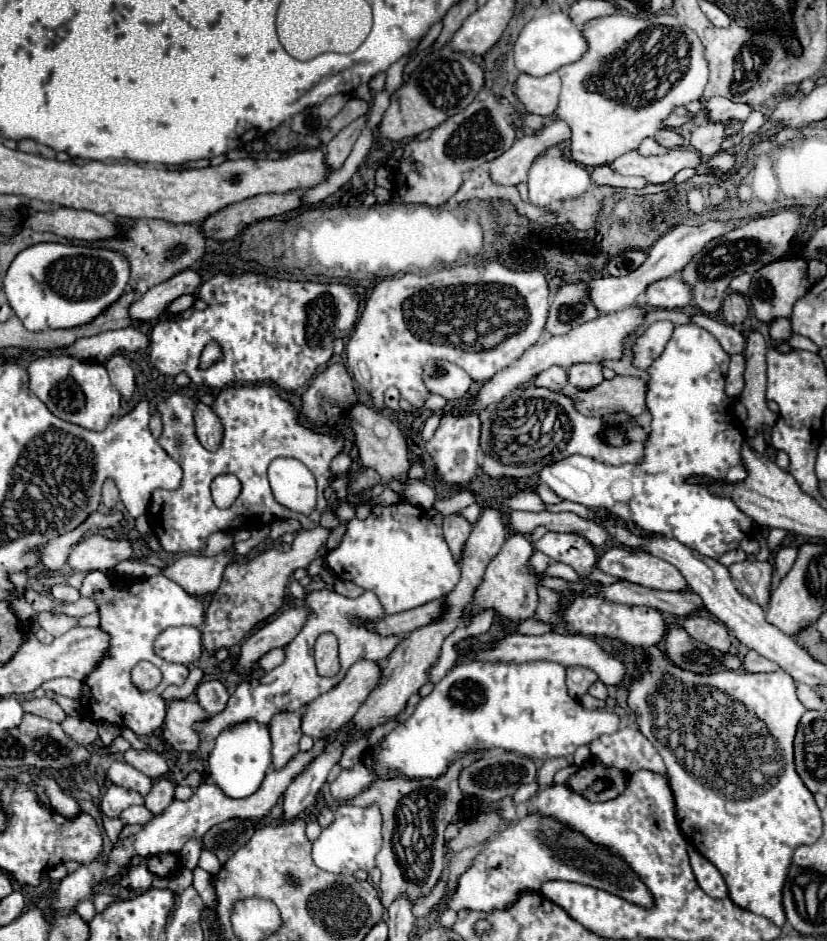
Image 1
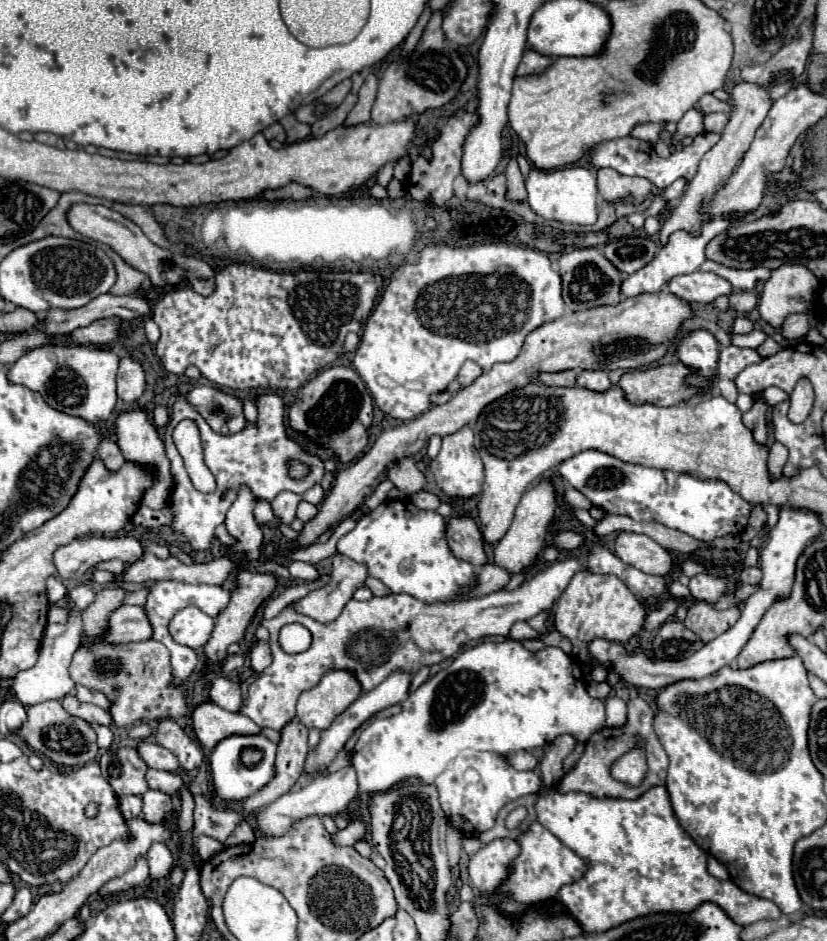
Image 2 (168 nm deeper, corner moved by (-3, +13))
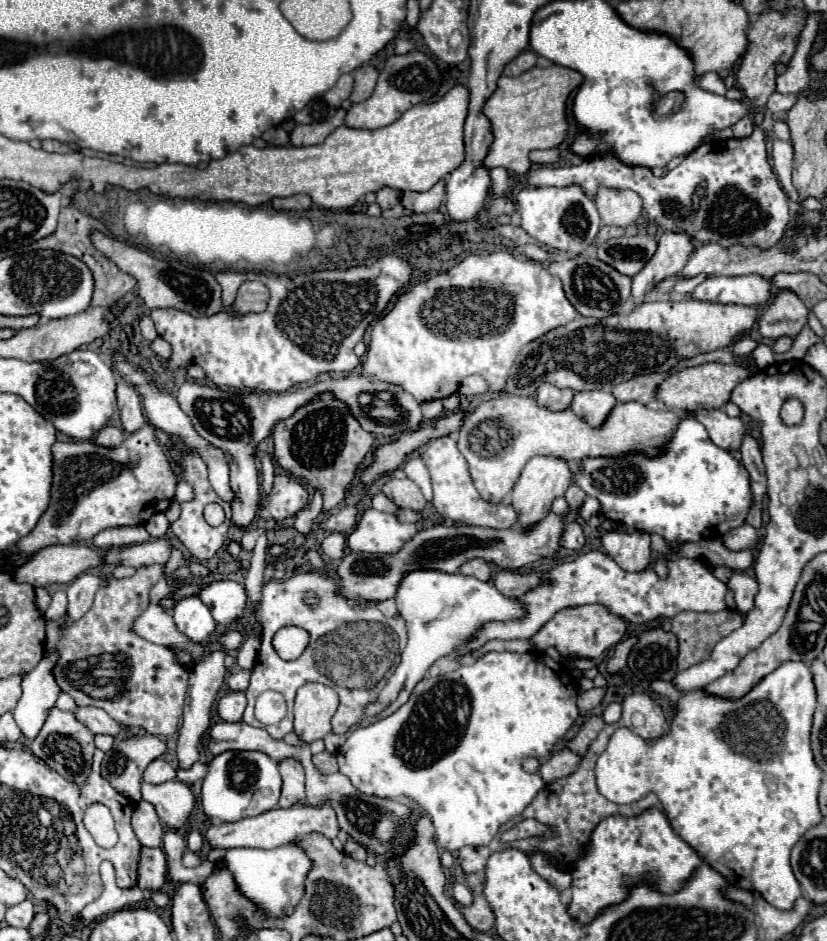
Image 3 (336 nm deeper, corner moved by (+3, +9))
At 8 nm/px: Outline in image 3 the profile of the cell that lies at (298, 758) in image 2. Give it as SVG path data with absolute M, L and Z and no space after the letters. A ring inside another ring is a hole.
M280 760L278 770L282 774L282 794L280 808L288 808L294 802L306 802L304 794L304 766L298 760Z

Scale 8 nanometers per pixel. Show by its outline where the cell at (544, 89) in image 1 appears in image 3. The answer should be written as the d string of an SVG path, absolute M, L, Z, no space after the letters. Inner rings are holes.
M524 50L504 68L504 76L520 76L522 72L534 68L536 60L538 60L538 56L532 50Z

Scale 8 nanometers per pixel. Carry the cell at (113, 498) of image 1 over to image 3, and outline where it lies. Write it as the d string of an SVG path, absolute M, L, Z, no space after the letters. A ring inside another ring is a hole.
M104 426L104 428L96 434L96 438L94 438L94 442L96 442L98 446L104 446L104 448L118 448L118 446L122 444L122 440L124 440L122 430L118 430L118 428L114 428L114 426Z

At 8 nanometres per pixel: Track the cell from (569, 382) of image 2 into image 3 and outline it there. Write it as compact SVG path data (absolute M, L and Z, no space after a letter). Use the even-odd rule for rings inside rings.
M542 384L536 392L536 400L540 406L548 406L550 410L564 410L570 406L574 392L570 388L556 388L552 384Z

